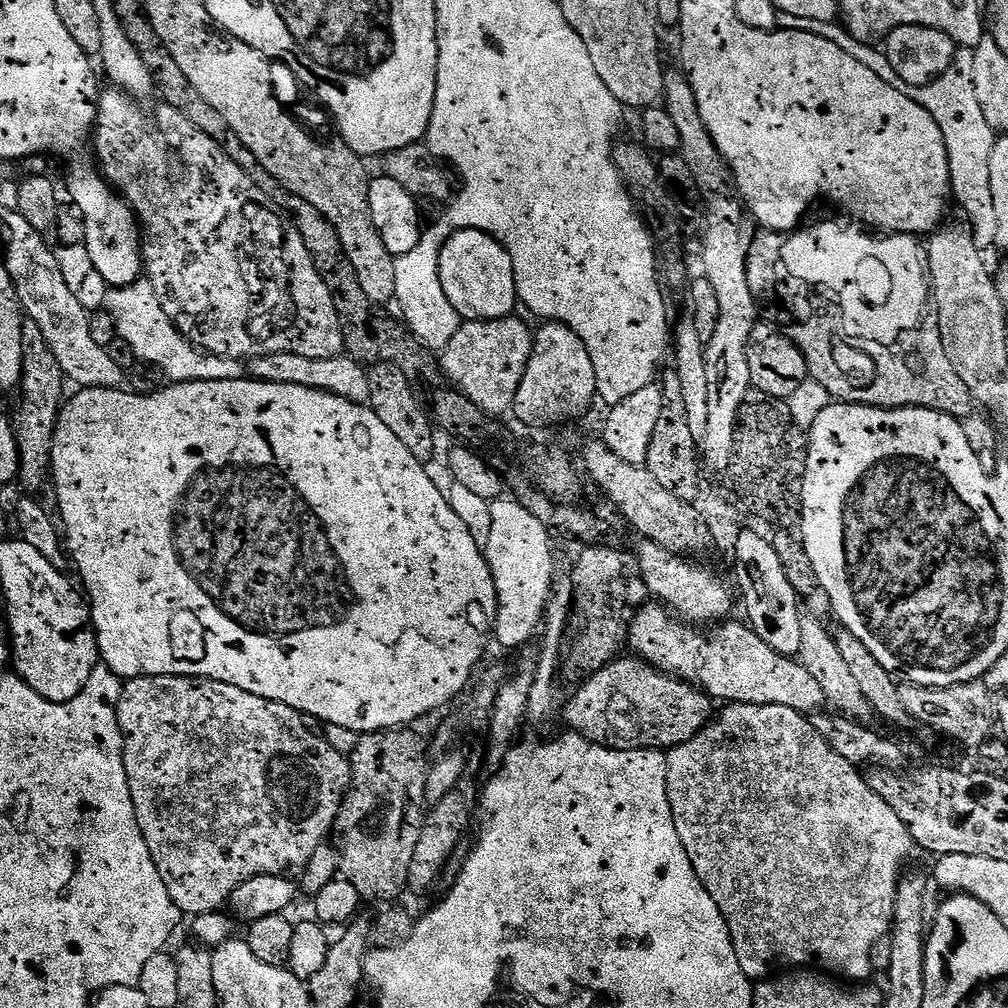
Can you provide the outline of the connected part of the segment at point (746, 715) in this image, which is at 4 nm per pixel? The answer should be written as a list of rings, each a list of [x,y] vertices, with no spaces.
[[[728,704],[715,713],[706,727],[690,742],[680,744],[667,753],[668,797],[682,846],[702,882],[702,886],[714,898],[722,910],[724,920],[732,935],[738,962],[749,980],[767,980],[781,970],[819,970],[848,982],[868,982],[872,976],[872,951],[880,939],[889,935],[895,918],[895,902],[902,877],[904,863],[914,852],[910,830],[870,790],[867,779],[858,773],[857,765],[846,762],[814,730],[811,719],[803,712],[795,712],[790,706],[773,704]]]

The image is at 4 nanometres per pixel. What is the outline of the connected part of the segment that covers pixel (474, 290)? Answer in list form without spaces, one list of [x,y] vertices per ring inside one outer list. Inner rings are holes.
[[[460,228],[449,238],[443,241],[438,252],[438,274],[442,278],[442,290],[446,290],[446,298],[450,298],[450,306],[462,318],[468,320],[502,320],[511,316],[518,308],[516,295],[516,279],[514,278],[514,266],[510,254],[500,241],[490,234],[486,234],[477,228]]]

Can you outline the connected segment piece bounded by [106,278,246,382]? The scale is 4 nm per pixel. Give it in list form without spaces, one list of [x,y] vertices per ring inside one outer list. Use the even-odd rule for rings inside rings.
[[[140,278],[135,284],[125,288],[111,289],[106,311],[114,318],[117,337],[132,347],[132,352],[138,359],[161,368],[169,376],[169,381],[245,379],[246,368],[241,361],[232,360],[228,356],[214,356],[211,352],[197,350],[189,343],[166,314],[156,297],[154,286],[147,278]]]

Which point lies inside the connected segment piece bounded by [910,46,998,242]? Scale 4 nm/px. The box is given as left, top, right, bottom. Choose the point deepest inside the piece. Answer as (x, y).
(950, 100)

